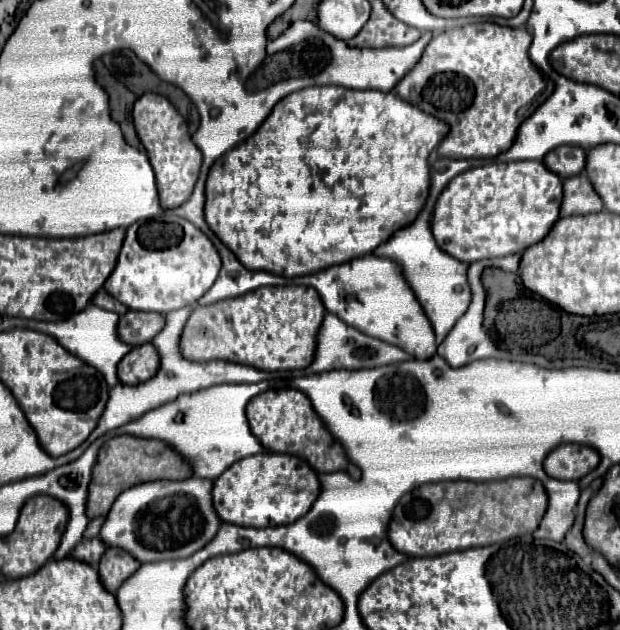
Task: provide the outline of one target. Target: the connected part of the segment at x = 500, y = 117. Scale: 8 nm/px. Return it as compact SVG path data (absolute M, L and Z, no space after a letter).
M477 22L461 28L451 28L431 38L417 66L409 70L409 74L405 74L401 82L397 82L395 92L401 100L449 124L449 134L437 148L439 156L495 158L511 148L521 122L527 120L537 110L537 106L541 106L553 92L553 82L543 76L529 60L529 46L531 34L525 28L507 28L493 22Z

